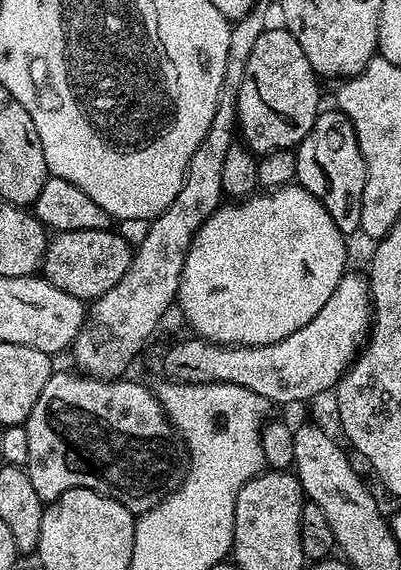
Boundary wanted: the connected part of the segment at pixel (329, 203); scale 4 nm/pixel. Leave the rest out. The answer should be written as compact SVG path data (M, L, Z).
M337 108L323 109L312 124L308 136L296 147L296 179L328 212L330 222L340 228L343 236L361 231L360 204L364 200L366 165L356 140L354 125Z

